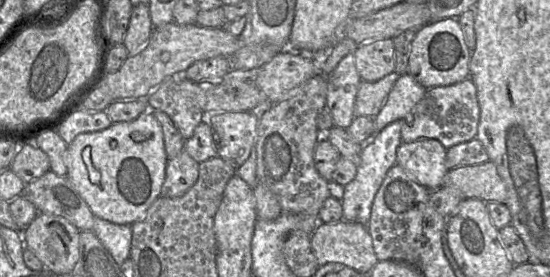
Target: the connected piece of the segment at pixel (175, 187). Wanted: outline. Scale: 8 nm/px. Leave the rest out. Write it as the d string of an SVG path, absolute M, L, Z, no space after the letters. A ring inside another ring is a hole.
M182 150L175 158L167 161L165 180L161 188L161 196L174 198L185 194L197 181L199 175L199 163L187 152Z

